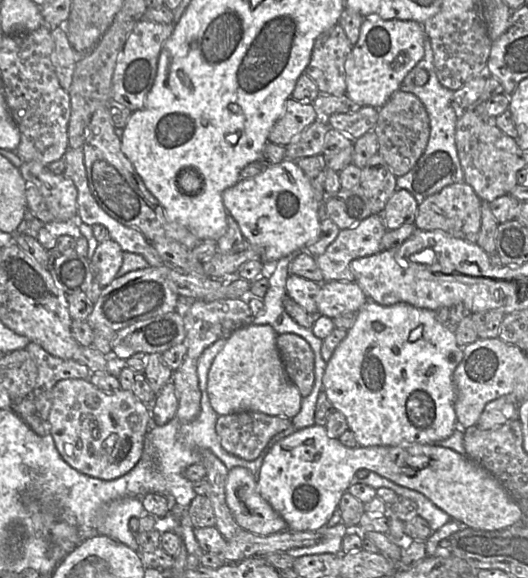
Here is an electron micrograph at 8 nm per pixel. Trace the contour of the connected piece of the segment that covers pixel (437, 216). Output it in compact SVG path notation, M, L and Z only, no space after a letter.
M465 182L448 185L418 205L415 229L440 230L455 238L475 243L481 225L481 202L474 190Z

